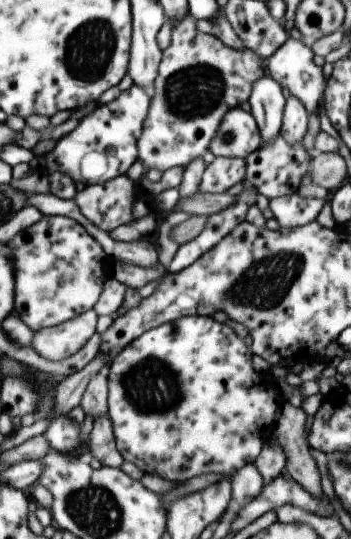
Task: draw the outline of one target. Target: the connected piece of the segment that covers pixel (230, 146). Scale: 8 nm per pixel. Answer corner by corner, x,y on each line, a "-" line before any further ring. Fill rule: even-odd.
238,106
223,114
207,150
215,157
245,159
261,142
254,118

